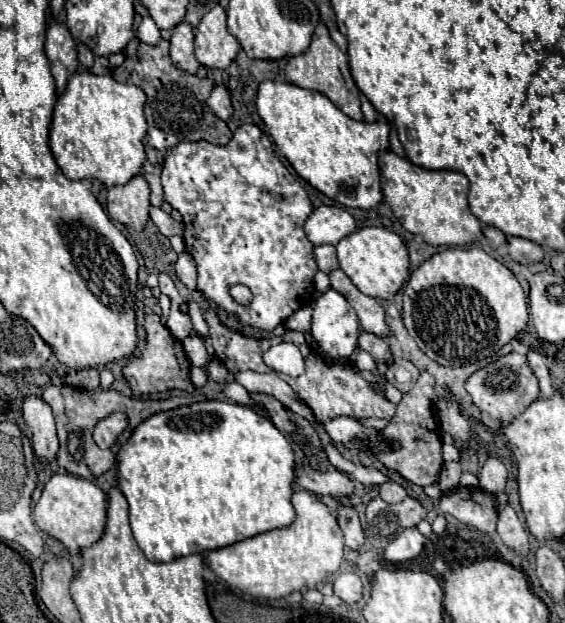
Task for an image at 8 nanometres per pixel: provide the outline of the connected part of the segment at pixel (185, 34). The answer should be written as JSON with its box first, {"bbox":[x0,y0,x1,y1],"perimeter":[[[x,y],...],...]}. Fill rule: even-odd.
{"bbox":[169,23,199,75],"perimeter":[[[177,23],[173,27],[173,35],[171,35],[171,47],[169,47],[169,55],[171,55],[171,63],[181,69],[187,71],[191,75],[197,73],[199,61],[193,55],[193,29],[187,23]]]}

